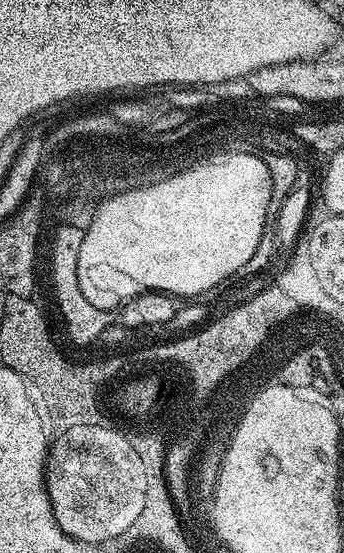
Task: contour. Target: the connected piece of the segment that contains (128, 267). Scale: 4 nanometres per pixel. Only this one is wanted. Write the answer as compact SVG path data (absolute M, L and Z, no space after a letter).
M263 157L257 160L249 158L231 158L222 160L221 166L211 166L202 168L196 174L179 176L170 184L162 184L156 190L151 192L129 193L125 198L110 200L106 208L102 208L102 216L97 216L94 223L94 232L86 236L86 249L84 254L78 260L78 277L84 282L84 287L88 294L94 299L94 304L114 304L118 309L123 306L118 302L122 298L126 302L132 301L133 296L138 296L141 292L155 292L162 294L165 288L174 288L178 290L196 290L197 288L206 288L208 282L218 280L224 273L232 271L232 266L237 266L241 260L247 260L263 243L262 231L266 228L266 220L270 216L270 195L272 194L272 178L268 172Z

